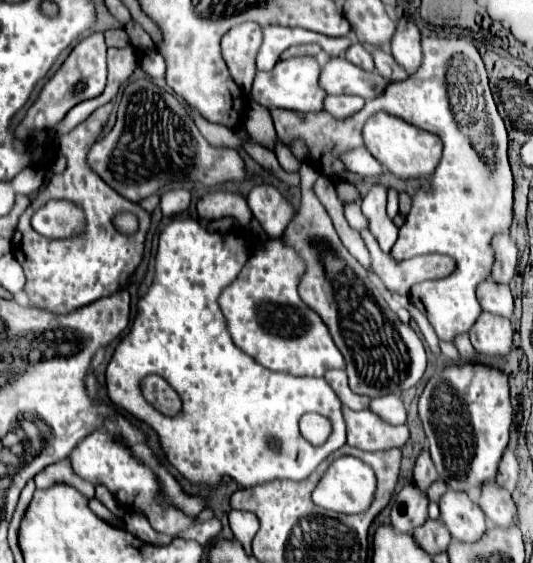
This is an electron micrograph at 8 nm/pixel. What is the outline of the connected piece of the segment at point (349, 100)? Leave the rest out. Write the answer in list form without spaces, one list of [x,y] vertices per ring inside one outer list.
[[[341,95],[341,97],[327,97],[325,107],[335,119],[349,119],[355,113],[359,113],[365,105],[365,99],[355,97],[355,95]]]

